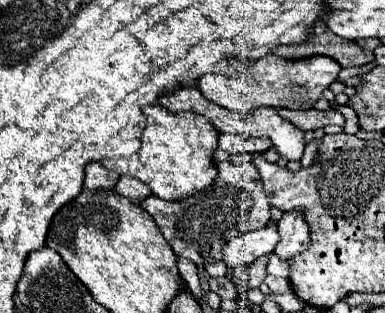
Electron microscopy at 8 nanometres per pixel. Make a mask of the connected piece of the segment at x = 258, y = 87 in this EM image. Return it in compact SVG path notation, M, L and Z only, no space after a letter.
M270 53L254 61L246 75L226 77L226 75L216 75L216 73L206 73L198 81L198 89L208 101L226 109L234 109L234 111L254 111L266 105L288 107L288 109L310 109L320 99L322 91L328 89L330 83L336 81L340 69L342 67L338 67L334 59L326 59L322 55L292 61L292 59L282 59Z

